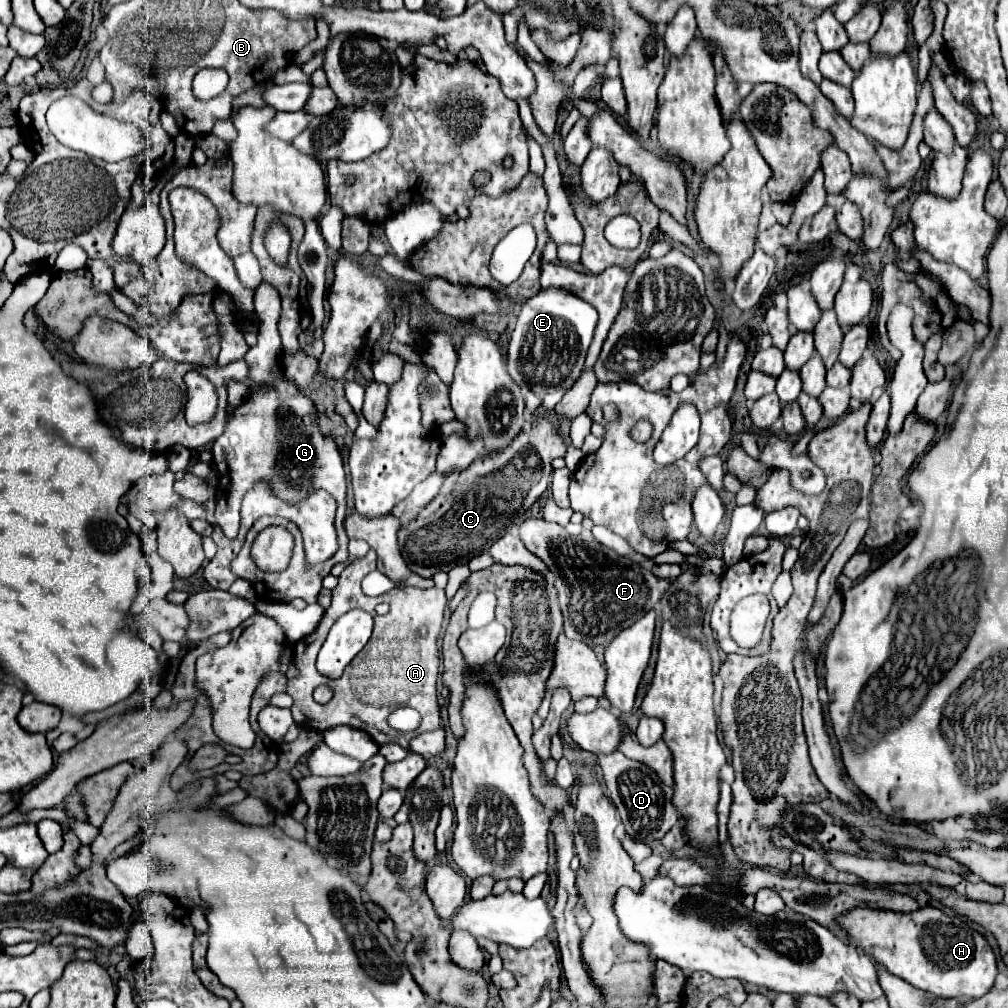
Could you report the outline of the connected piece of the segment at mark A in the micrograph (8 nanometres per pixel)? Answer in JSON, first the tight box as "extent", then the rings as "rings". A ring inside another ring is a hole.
{"extent":[288,550,446,750],"rings":[[[368,550],[368,554],[356,562],[352,562],[338,578],[338,586],[332,590],[332,604],[324,612],[322,622],[314,634],[302,638],[302,642],[294,644],[294,660],[300,668],[300,674],[288,680],[288,694],[294,698],[292,716],[296,724],[308,726],[314,730],[330,730],[334,726],[352,726],[364,730],[376,744],[398,742],[408,750],[408,742],[428,730],[438,728],[440,712],[438,712],[438,694],[436,694],[436,678],[438,678],[438,634],[442,630],[446,596],[444,590],[438,588],[406,588],[398,592],[388,592],[378,598],[368,598],[360,590],[360,580],[376,570],[376,554]],[[346,596],[352,596],[348,602],[388,602],[390,612],[386,616],[374,616],[374,632],[370,642],[362,648],[362,652],[350,662],[338,680],[322,680],[322,674],[316,670],[316,654],[320,644],[324,644],[332,622],[336,616],[346,612]],[[426,626],[426,634],[420,634],[420,628]],[[328,684],[334,688],[334,698],[328,704],[318,704],[312,700],[312,692],[316,686]],[[398,708],[414,708],[420,712],[422,722],[414,732],[400,732],[388,724],[388,716]]]}

